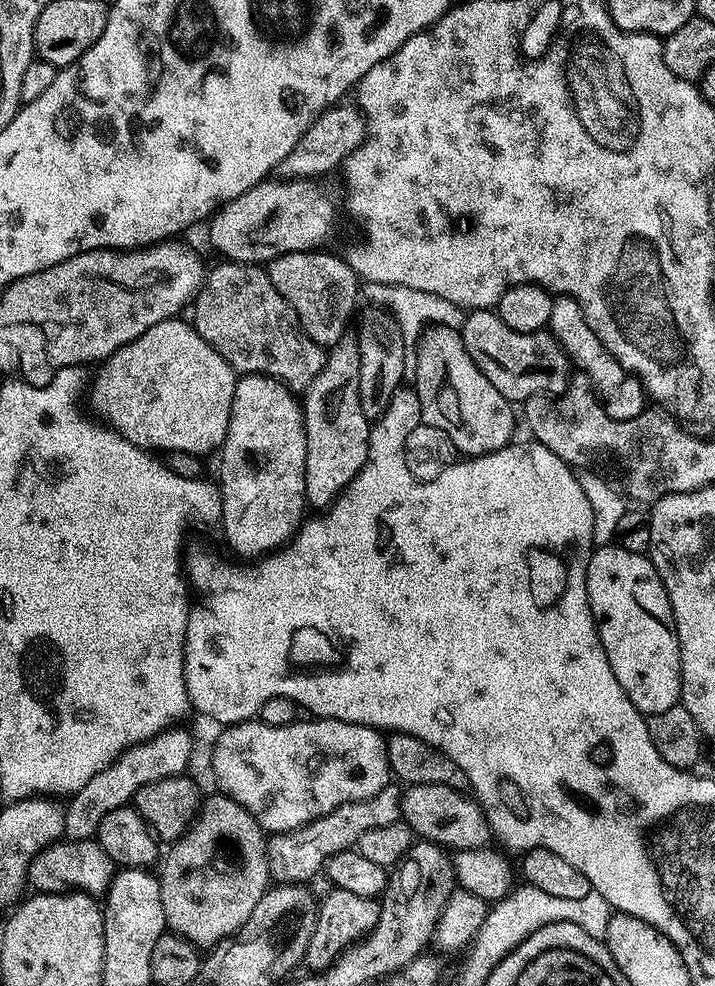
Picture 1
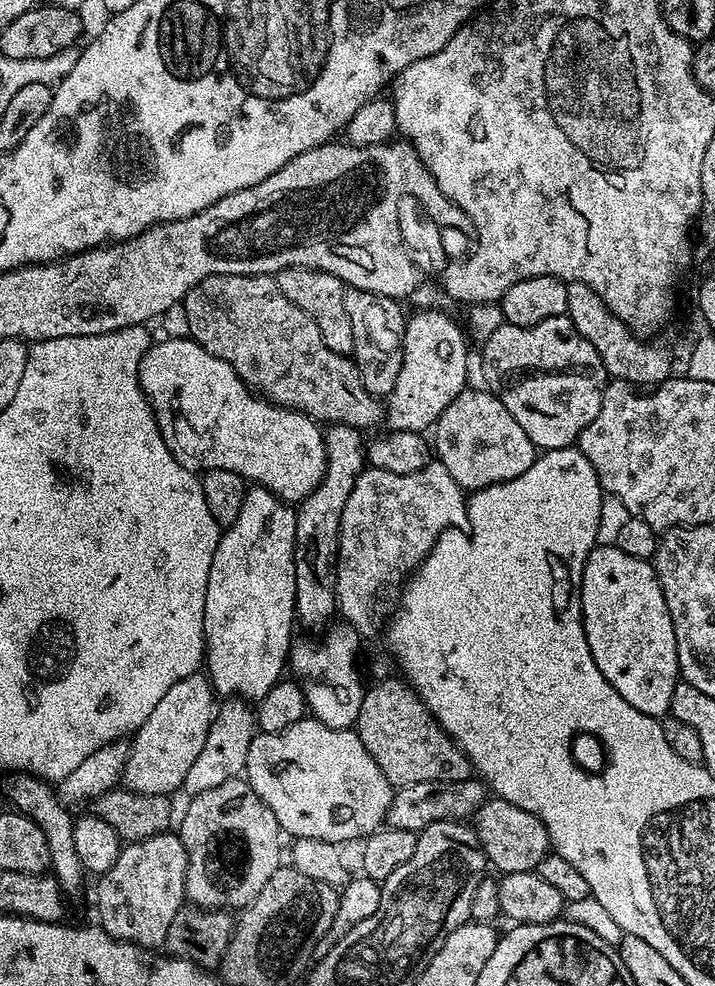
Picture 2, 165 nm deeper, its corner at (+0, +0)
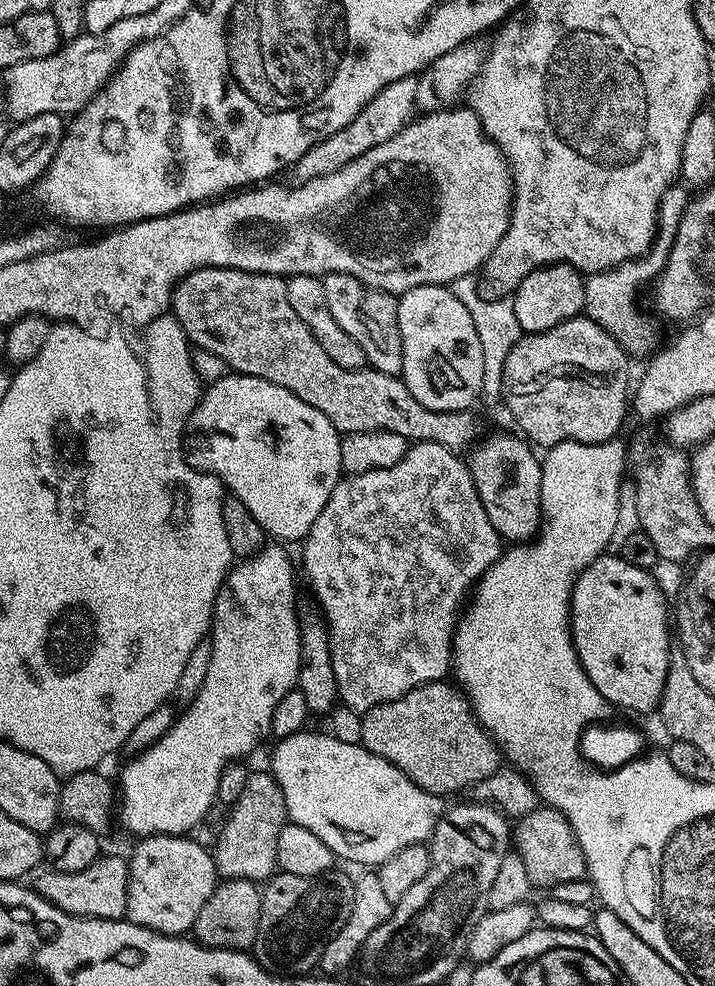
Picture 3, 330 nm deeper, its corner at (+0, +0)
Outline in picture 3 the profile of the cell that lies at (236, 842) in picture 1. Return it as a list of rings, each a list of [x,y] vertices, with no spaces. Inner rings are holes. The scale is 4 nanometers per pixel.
[[[253,771],[244,784],[242,794],[231,801],[232,813],[220,832],[214,847],[217,873],[224,880],[264,882],[277,871],[278,834],[286,823],[284,795],[271,771]]]

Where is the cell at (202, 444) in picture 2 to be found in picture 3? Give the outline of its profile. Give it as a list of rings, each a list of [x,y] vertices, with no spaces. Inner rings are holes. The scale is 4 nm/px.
[[[225,374],[219,376],[213,384],[207,385],[203,389],[200,402],[193,410],[190,417],[190,428],[197,432],[198,435],[204,436],[204,444],[189,443],[186,448],[188,464],[192,468],[197,468],[199,472],[210,472],[231,495],[240,499],[242,504],[246,506],[246,510],[250,510],[250,514],[254,514],[254,518],[258,522],[258,526],[263,528],[265,533],[273,541],[289,542],[288,540],[303,541],[308,531],[314,526],[314,522],[318,518],[318,514],[322,514],[322,510],[326,506],[326,502],[332,499],[332,491],[334,486],[339,484],[342,479],[342,454],[340,452],[341,433],[337,432],[336,427],[330,422],[330,418],[326,418],[326,414],[322,414],[322,410],[314,410],[314,406],[306,406],[306,402],[302,402],[302,398],[298,398],[290,390],[286,390],[282,386],[274,386],[274,382],[266,382],[262,378],[254,378],[253,376],[241,376],[239,374]]]

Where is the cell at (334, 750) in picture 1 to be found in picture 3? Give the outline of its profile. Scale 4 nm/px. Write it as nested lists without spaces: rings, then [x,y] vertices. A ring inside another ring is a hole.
[[[305,730],[275,741],[270,771],[284,795],[287,819],[298,826],[306,826],[310,834],[322,838],[322,842],[330,846],[333,857],[340,859],[341,856],[344,860],[364,864],[360,866],[385,864],[390,857],[398,854],[398,850],[411,844],[424,844],[436,829],[437,801],[406,778],[402,770],[386,762],[386,758],[374,754],[361,743],[342,742],[335,734],[325,732]]]

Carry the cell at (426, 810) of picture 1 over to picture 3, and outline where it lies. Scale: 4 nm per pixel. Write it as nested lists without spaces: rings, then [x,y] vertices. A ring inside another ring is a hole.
[[[537,806],[530,814],[519,817],[514,824],[514,851],[520,856],[522,866],[526,866],[526,874],[530,874],[530,882],[537,889],[548,888],[548,890],[552,890],[562,882],[585,879],[584,855],[578,846],[570,822],[557,808]]]

